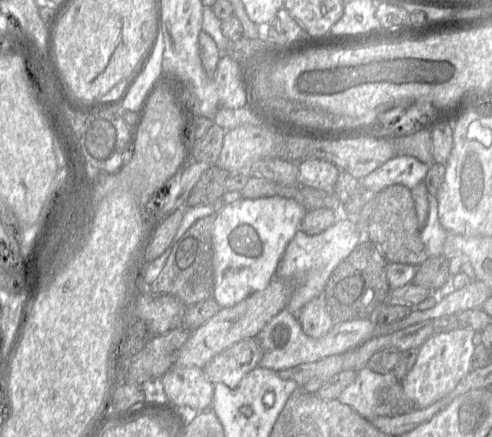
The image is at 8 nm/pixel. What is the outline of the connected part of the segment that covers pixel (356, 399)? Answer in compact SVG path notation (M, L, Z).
M367 367L357 371L352 384L338 396L339 402L351 406L366 419L394 416L393 406L382 400L382 390L392 384L391 375L379 374Z

